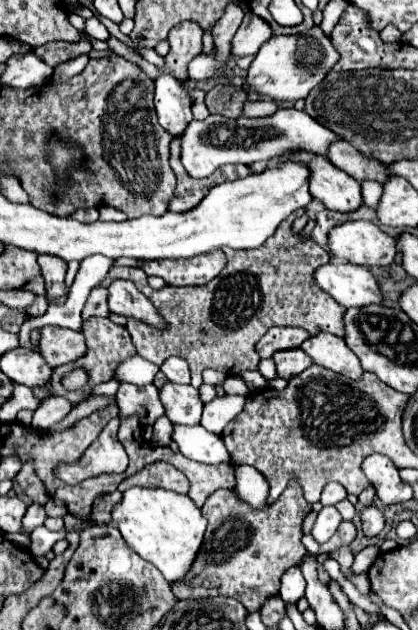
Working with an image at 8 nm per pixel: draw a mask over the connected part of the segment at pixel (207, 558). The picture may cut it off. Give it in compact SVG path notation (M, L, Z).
M292 478L284 494L264 510L252 510L252 506L240 502L232 490L214 492L202 508L202 514L208 518L204 544L186 580L172 584L174 596L178 600L230 596L240 600L248 612L258 610L264 600L280 592L282 574L302 562L306 554L300 542L302 520L308 512L312 512L312 504L302 498L302 486L296 478Z

